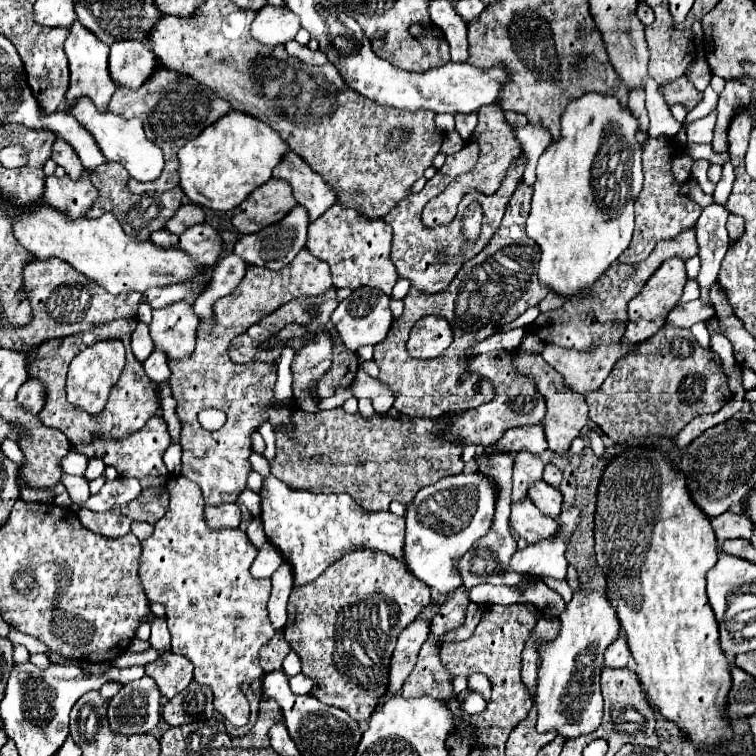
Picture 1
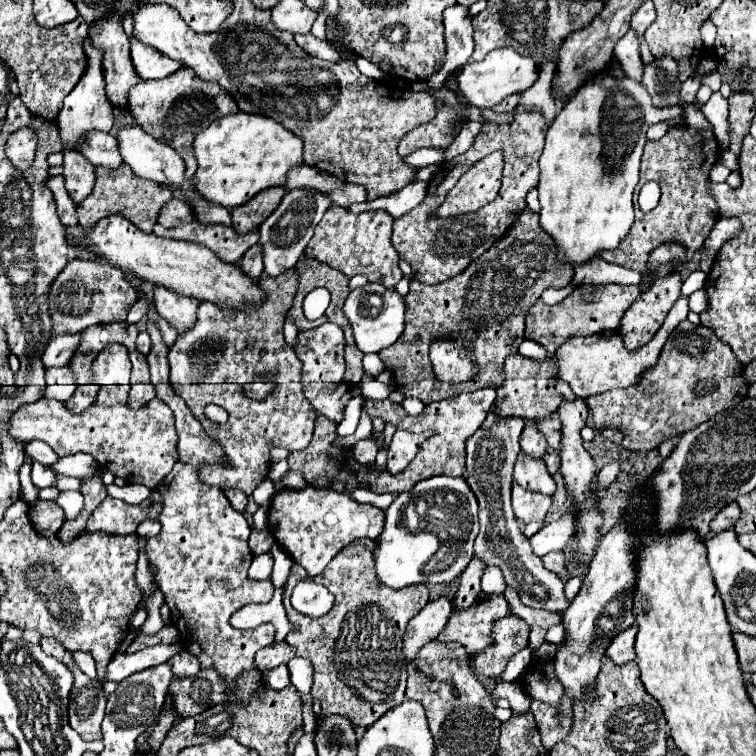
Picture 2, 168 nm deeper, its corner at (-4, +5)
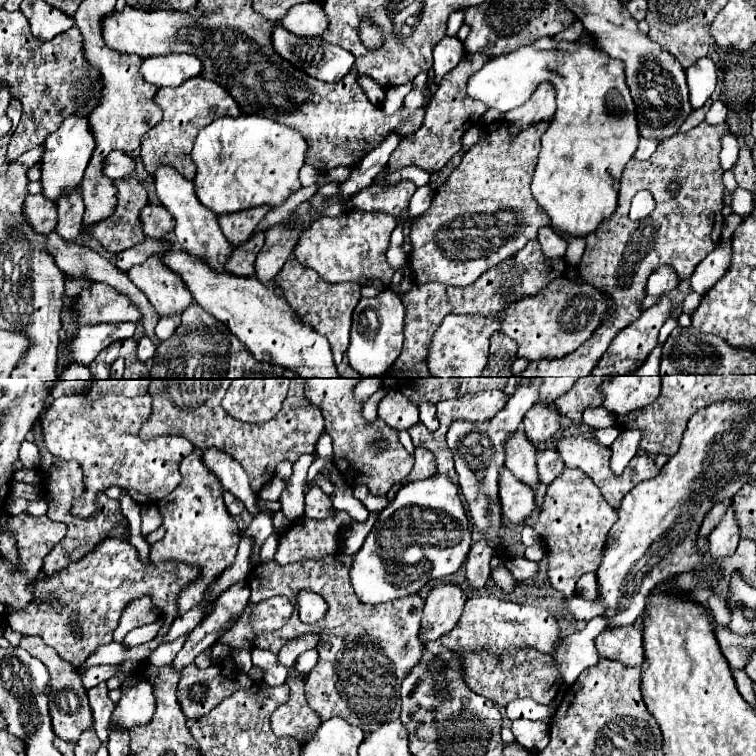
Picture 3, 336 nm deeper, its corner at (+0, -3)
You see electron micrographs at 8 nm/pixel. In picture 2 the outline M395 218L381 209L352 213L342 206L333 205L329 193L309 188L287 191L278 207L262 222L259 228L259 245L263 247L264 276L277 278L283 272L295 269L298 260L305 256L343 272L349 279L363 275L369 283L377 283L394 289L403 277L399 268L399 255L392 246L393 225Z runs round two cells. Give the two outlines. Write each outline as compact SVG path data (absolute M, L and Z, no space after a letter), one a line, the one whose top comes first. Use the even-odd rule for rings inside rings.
M309 188L287 191L278 207L262 222L259 228L259 245L263 247L264 276L277 278L283 272L295 269L304 256L304 249L322 221L326 210L333 206L329 193Z
M330 206L304 249L304 256L315 258L330 268L343 272L349 279L363 275L369 283L394 289L403 277L398 252L391 242L394 220L394 217L381 209L352 213L342 206Z

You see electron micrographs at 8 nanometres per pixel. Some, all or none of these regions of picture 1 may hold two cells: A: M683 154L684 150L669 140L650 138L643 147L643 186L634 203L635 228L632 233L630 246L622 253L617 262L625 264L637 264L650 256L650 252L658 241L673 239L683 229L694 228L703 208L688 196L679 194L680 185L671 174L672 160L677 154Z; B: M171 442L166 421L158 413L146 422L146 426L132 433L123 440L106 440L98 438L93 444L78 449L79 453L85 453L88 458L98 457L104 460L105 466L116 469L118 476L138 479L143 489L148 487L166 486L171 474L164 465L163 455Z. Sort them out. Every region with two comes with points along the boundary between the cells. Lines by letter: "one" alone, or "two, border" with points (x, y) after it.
A: one
B: one

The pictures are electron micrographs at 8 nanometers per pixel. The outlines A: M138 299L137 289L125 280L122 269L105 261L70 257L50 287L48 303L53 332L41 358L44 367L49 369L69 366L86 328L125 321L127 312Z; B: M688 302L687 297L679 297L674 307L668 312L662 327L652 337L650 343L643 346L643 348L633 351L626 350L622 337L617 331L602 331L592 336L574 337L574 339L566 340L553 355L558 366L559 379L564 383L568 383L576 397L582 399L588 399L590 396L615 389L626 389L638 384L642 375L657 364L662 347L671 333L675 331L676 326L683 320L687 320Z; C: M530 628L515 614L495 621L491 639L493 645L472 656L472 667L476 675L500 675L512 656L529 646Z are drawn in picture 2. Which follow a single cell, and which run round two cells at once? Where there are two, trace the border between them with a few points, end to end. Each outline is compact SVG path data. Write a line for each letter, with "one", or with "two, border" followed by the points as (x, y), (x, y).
A: two, border (82, 331), (61, 333), (52, 337)
B: one
C: one

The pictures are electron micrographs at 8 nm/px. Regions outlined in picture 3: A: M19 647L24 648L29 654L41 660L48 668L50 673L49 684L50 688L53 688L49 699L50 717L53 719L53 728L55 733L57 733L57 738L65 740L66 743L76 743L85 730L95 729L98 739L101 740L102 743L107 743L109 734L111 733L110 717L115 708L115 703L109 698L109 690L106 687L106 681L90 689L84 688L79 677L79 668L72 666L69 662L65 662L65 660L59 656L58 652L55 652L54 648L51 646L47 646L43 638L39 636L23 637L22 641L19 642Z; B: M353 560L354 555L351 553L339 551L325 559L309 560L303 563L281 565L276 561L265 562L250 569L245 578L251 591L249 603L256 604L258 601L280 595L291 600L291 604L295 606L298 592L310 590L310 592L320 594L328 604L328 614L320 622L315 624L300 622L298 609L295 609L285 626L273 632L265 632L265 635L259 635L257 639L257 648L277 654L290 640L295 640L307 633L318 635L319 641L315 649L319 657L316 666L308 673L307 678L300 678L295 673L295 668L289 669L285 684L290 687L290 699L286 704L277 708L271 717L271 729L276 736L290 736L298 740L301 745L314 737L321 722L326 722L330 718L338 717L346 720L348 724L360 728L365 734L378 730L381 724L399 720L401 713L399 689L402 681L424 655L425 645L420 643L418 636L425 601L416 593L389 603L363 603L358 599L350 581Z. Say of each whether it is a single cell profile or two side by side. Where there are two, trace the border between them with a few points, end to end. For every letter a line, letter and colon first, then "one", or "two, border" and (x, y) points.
A: two, border (87, 689), (86, 692), (94, 728)
B: two, border (306, 678), (304, 697), (309, 707), (321, 721)

